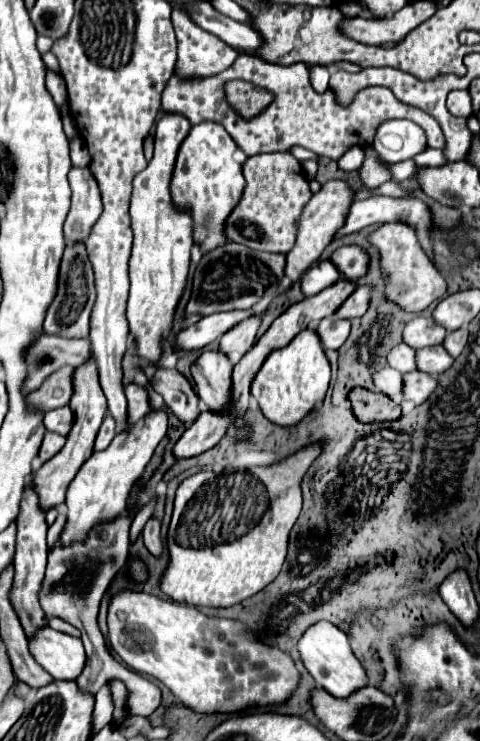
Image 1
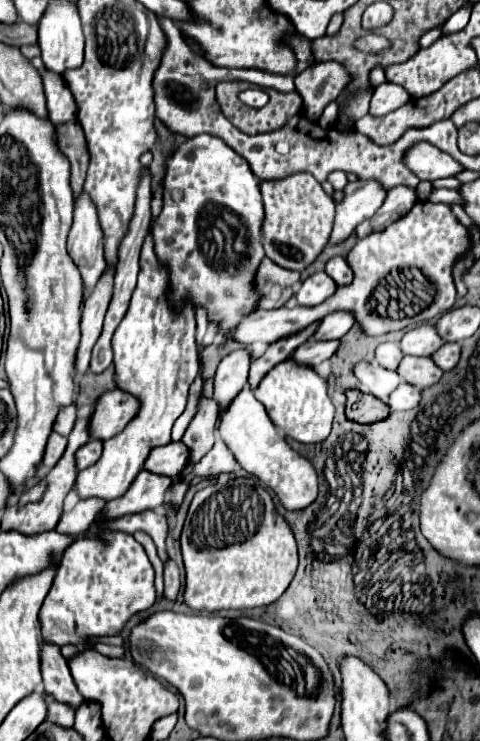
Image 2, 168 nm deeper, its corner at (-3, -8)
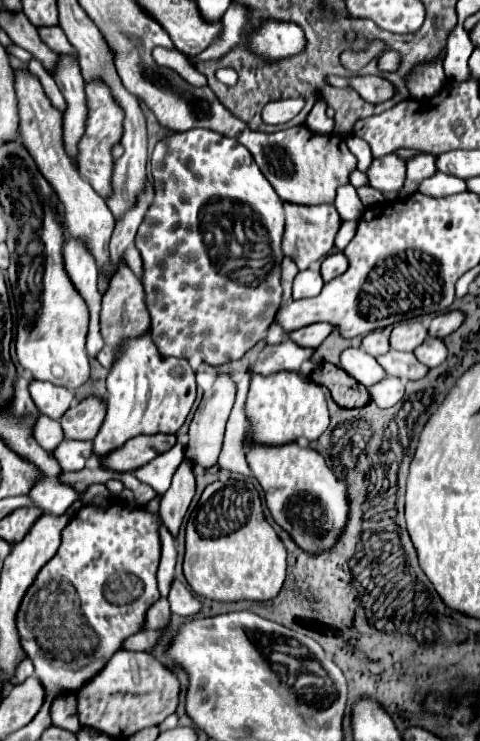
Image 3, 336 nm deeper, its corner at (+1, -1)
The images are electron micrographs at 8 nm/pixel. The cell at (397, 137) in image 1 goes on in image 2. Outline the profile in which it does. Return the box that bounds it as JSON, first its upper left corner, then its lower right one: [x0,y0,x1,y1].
[406,144,464,180]

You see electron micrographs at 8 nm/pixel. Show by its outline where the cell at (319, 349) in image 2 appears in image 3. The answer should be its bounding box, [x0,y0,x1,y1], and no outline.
[252,341,314,373]

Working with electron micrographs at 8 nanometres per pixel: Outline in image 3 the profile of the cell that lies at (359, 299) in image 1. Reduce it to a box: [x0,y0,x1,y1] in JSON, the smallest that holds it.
[290,323,334,347]

